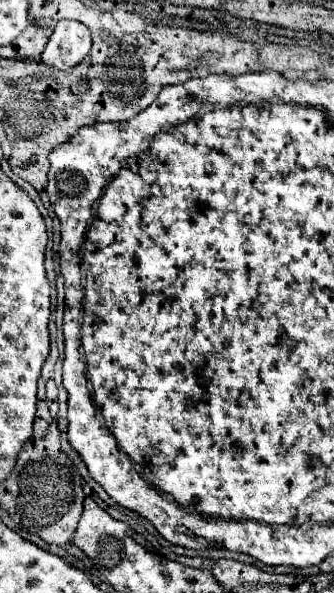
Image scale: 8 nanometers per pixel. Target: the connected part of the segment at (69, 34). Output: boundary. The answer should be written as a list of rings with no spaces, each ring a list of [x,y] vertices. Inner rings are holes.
[[[63,19],[55,25],[55,31],[49,37],[49,43],[41,55],[41,61],[45,61],[45,65],[53,69],[69,71],[83,61],[89,49],[91,49],[89,29],[79,21]]]

